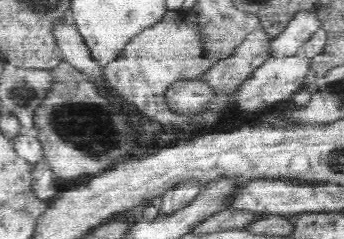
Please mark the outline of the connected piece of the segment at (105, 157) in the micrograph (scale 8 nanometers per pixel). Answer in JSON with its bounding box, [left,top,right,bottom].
[33,61,133,181]

